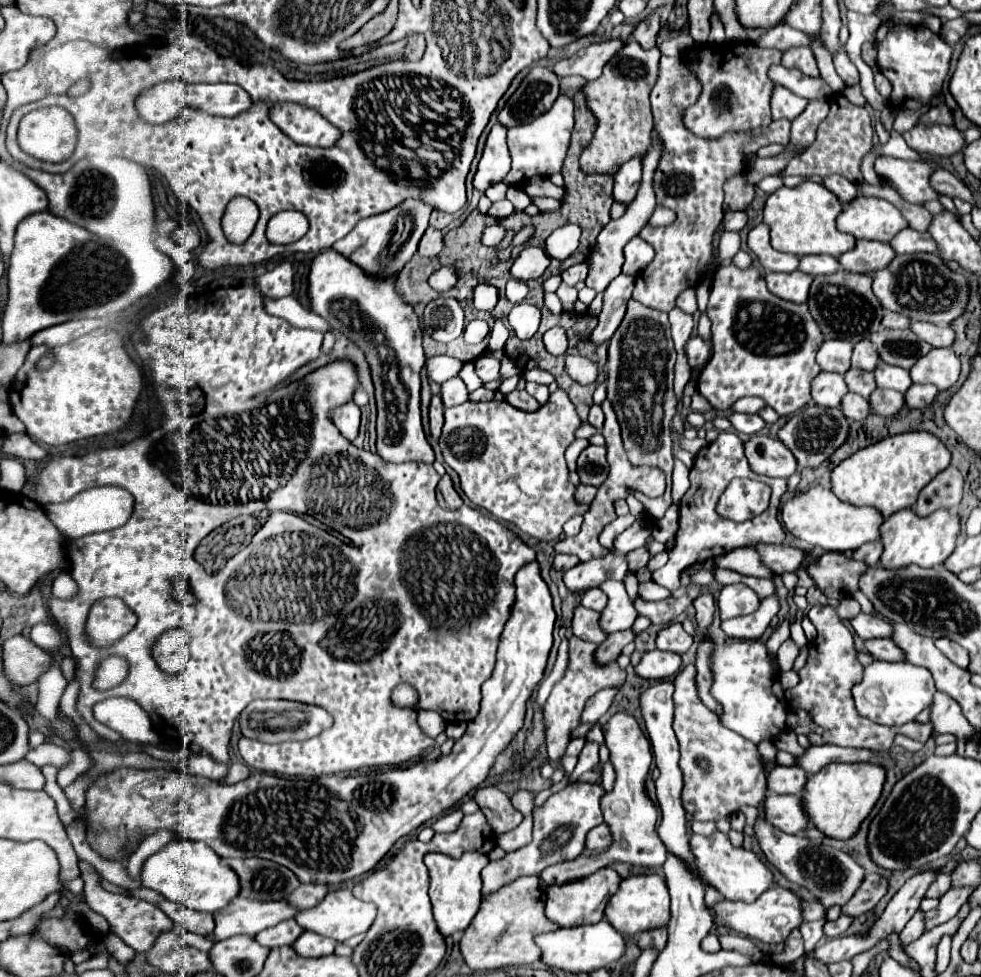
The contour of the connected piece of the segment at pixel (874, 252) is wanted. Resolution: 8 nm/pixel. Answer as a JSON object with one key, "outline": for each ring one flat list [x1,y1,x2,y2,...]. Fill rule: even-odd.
{"outline":[[858,239,854,249,842,253,838,263,842,269,852,273,872,273,878,267,886,267,890,259,894,259,894,249,882,241,866,241]]}

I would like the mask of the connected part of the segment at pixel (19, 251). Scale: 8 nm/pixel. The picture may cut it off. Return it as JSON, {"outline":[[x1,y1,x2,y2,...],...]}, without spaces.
{"outline":[[40,211,22,219,8,265,8,301,2,315,2,343,30,339,36,331,70,321,70,311,42,311,42,303,46,303,46,299,42,299,42,279,46,279,46,275,50,275,50,271,54,271,54,267,74,251,74,247,86,247,90,239,94,239,90,231,64,217,56,217,50,211]]}

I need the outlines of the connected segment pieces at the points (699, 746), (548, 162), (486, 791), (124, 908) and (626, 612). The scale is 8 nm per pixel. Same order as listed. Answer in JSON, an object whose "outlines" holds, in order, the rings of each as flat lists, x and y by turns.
{"outlines":[[[688,665,674,677,674,733,680,743,680,769,684,775,682,789,682,805,684,811,694,817,694,821,718,821,722,817,730,817,738,813,744,805,758,807,766,797,766,769,764,759,758,753,758,747,744,739,742,735,722,727,716,713,704,707,694,691,694,665]],[[560,93,556,103,552,105,550,111,540,115,536,121,510,127,508,129,508,147,512,155,512,169,504,177,506,185,524,185,528,179,542,175,550,177,562,169,562,161,566,157,568,145,570,145,570,135,574,129,574,99,566,93]],[[484,787,478,789,474,801,480,805,482,813,486,815,488,825,498,833,512,831,522,823,522,813,512,805,508,795,504,795,498,787]],[[80,861,80,871,82,871,82,879,84,879,84,899,90,905,90,909,94,909,96,913,100,913,102,917,106,917,106,921,110,923,110,931,116,933,126,945,134,947,134,951,138,953,148,953,150,947,154,945,154,941,170,931,174,927,172,919,166,917,154,903,138,899,138,897,128,897,128,895,116,895,116,893,108,893,104,889,98,889,98,875,94,871,94,867,90,867,88,863]],[[608,579,606,583,600,585,600,589,608,595,608,605,606,609,600,613,600,627,606,633,614,633,614,631,622,631,634,625,638,611,632,605,632,599,628,597,624,583,622,581,612,581]]]}

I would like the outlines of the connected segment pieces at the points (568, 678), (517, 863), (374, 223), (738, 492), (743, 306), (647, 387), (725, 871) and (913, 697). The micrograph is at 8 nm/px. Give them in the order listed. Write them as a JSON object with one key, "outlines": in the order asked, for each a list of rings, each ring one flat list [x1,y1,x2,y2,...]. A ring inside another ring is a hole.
{"outlines":[[[578,637,568,639,568,667,564,677,554,685,546,705,544,705,544,735,546,735,546,747,548,747,548,757,554,763,560,763,566,747,570,743,570,733,580,725,580,717,584,711,586,701,598,693,602,687,610,685,622,685,626,679,626,671,622,671,616,661,608,663,598,663,596,661,596,649,598,645,590,641,582,641]],[[574,783,566,789,550,795,542,807,534,809,534,839,512,853,506,853,498,861,490,861,482,871,482,893,496,891,504,883,510,883,522,875,540,875,548,865,574,859,584,849,586,833,602,823,600,799,606,791,598,783]],[[408,199,406,203,400,203,398,209,386,211,382,215,374,215,368,219,362,219,350,235,340,239,338,243,332,245,334,251,340,255,348,257,354,265,358,265,366,275,374,279,396,279,398,273,404,269,404,265,412,259,412,255,418,249,418,241,422,239,426,227,428,227,428,217,432,209,416,199]],[[734,479,718,501,718,513,732,521,748,521,766,511,770,487,752,479]],[[720,265,714,273,706,315,712,321,714,355,708,361,708,365,702,369,696,381,696,387,698,387,698,393,704,395,714,409,728,411,730,405,740,397,760,397,780,417,786,417,802,409,812,399,810,381,820,373,820,367,814,361,814,357,820,343,824,341,824,335,818,329,816,321,812,319,806,303,792,303,772,295,766,287,764,277,754,267,748,267,742,271,734,265,728,265,728,267]],[[632,301,628,303,628,311,624,321,620,323,618,331,612,335,610,345,608,345,608,379,606,379,606,391,608,399,614,407,614,413,618,417,618,423,622,427,622,439,624,439,624,449,632,465,650,465,658,467,664,471,668,487,662,497,648,499,640,491,632,491,632,495,644,503,646,513,650,511,652,519,664,517,666,509,672,505,670,497,670,477,674,469,674,457,672,457,672,417,676,415,676,395,674,395,674,361,676,361,676,349,672,341,672,331,670,325,664,325,666,315,662,315,656,309,642,307,640,303]],[[716,831,710,839,702,835,690,837,690,851,696,859,696,869,702,877,702,881,710,887,714,887,724,899,730,901,754,901,760,893,764,893,772,885,772,873,766,869,766,865,756,857,756,853,746,849,736,849,728,841,728,837,720,831]],[[872,661,868,667,864,667,862,681,852,687,852,697,858,715,880,725,904,725,914,721,916,715,932,703,934,691,936,687,932,673,926,667,912,663]]]}

